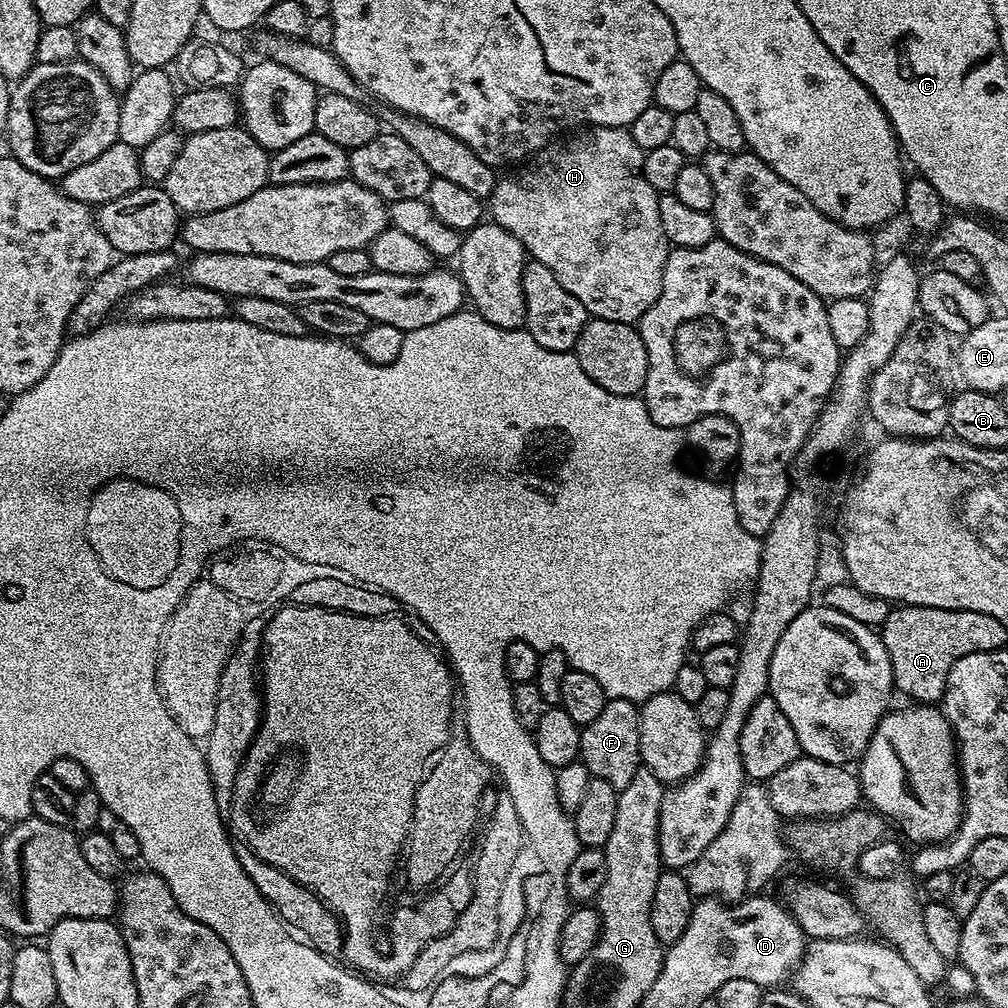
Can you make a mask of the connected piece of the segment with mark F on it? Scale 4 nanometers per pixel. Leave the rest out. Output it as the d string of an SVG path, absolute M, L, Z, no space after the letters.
M609 699L608 705L594 718L594 722L583 725L580 730L579 763L588 768L588 773L597 780L610 782L618 790L629 786L634 780L634 774L642 767L640 759L640 709L631 700Z

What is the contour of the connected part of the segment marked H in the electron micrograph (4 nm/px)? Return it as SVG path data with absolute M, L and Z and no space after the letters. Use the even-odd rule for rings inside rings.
M588 126L575 134L565 135L559 142L553 142L548 147L540 149L539 152L535 153L531 163L524 166L529 166L529 168L524 168L517 174L516 188L497 186L486 200L486 208L490 213L491 223L510 230L510 234L514 234L514 238L518 238L518 242L522 242L525 253L531 259L542 262L542 266L550 266L550 270L554 270L554 278L558 278L558 282L562 282L562 286L566 286L566 290L570 290L570 294L574 294L574 298L578 298L578 302L582 302L582 306L588 312L589 317L598 320L635 325L644 317L646 310L650 310L650 306L654 306L654 302L658 302L662 290L662 274L666 266L670 245L662 230L662 218L658 218L660 196L650 186L650 182L646 182L644 177L644 153L638 146L638 142L634 142L632 133L628 128L611 128L610 126L594 128Z

